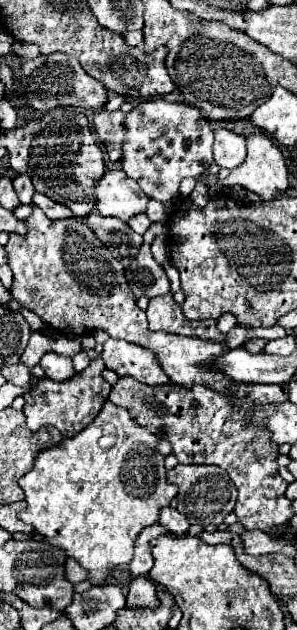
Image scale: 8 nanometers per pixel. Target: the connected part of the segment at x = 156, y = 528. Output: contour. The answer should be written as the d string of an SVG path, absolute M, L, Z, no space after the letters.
M157 523L157 525L145 527L145 529L141 531L141 535L137 537L135 555L133 555L133 561L129 563L131 575L135 575L135 577L137 577L137 575L149 575L149 571L151 571L151 567L153 567L153 555L151 555L151 551L149 551L149 541L155 539L157 535L169 535L169 531Z

